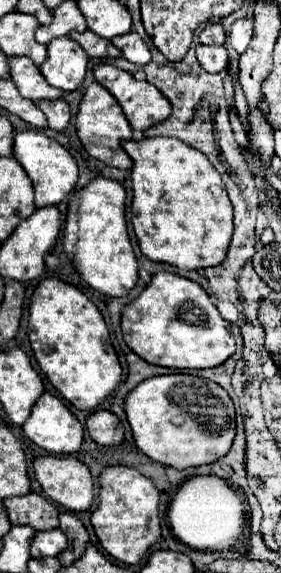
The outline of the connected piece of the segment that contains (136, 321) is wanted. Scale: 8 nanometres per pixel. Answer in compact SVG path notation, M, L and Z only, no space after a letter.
M158 272L144 292L123 310L121 319L124 342L150 364L202 370L224 364L236 350L230 324L220 316L206 290L188 278L172 272Z

